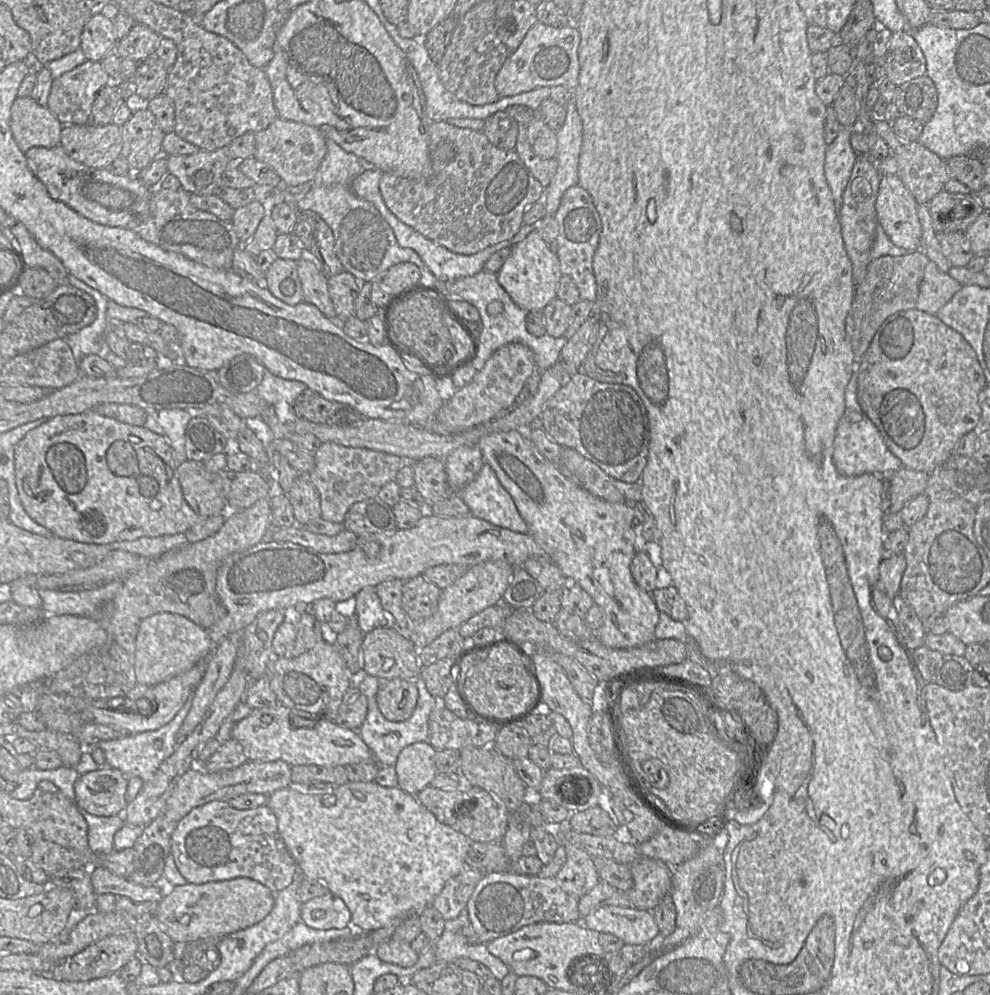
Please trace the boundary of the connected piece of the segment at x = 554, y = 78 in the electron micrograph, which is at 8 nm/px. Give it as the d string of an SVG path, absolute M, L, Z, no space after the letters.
M537 21L496 75L495 88L500 98L538 87L563 86L574 90L579 82L579 44L580 33L574 24L554 27Z

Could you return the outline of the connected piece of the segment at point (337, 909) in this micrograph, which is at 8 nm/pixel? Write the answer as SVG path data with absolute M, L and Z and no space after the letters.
M331 892L301 906L301 921L318 930L342 929L351 925L351 913L344 901Z

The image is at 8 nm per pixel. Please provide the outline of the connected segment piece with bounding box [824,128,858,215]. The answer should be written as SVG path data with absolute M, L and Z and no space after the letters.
M842 128L836 139L827 145L825 154L824 173L833 195L837 215L842 206L844 190L858 158L850 141L853 130L856 129Z

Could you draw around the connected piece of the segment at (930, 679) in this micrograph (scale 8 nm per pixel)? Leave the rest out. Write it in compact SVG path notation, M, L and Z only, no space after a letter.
M925 645L913 650L911 655L926 683L935 683L952 691L974 684L974 667L964 656L944 654Z

